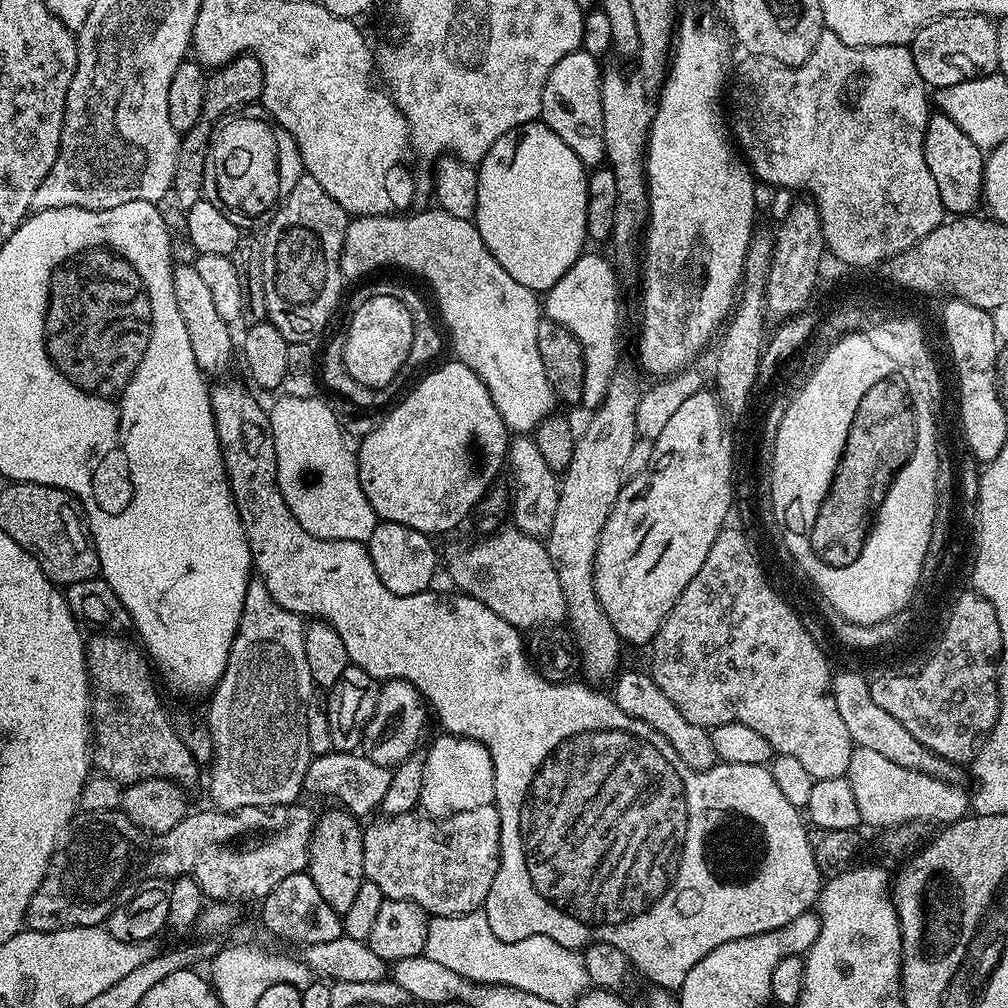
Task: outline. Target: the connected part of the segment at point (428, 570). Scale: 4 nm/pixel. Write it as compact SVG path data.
M385 520L377 523L374 534L370 534L366 542L366 547L370 554L370 562L374 562L374 570L378 570L378 578L382 578L382 586L386 586L390 594L413 596L419 592L427 592L433 587L438 548L436 552L432 540L433 537L429 533L402 526L398 522Z

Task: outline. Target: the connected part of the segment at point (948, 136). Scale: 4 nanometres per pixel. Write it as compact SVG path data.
M932 114L929 115L926 126L924 153L926 166L930 166L930 174L934 174L934 182L938 186L945 213L975 213L981 207L984 198L985 149L974 146L974 142L970 142L970 138L962 134L962 129L950 122L950 118Z

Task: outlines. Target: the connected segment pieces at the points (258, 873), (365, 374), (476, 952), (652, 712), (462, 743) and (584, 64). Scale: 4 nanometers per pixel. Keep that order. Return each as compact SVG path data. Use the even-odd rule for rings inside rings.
M281 802L278 806L246 806L239 808L233 812L225 812L223 810L211 810L212 812L196 812L184 817L182 822L178 822L178 826L174 826L174 830L166 830L159 834L149 834L143 832L134 822L130 822L130 818L119 810L107 811L103 813L104 828L100 828L96 832L96 840L76 840L68 849L61 851L58 856L58 868L60 864L60 872L57 870L49 871L43 882L38 886L38 890L34 894L34 898L30 898L30 906L28 907L27 927L34 932L53 932L54 930L62 930L63 928L94 928L103 925L107 921L108 915L119 906L129 900L138 889L145 887L149 882L171 882L178 876L190 876L194 882L198 882L200 889L204 891L205 897L212 902L237 902L236 900L256 900L263 901L265 896L270 894L270 890L274 890L274 886L278 886L278 882L282 882L282 878L290 878L290 874L298 874L305 871L308 867L308 847L312 841L312 830L316 827L316 816L314 812L304 805L304 802L294 804L285 804Z
M399 295L372 296L362 301L348 324L348 337L345 335L342 340L344 361L350 378L362 382L362 386L367 388L387 389L387 384L400 371L405 371L413 338L414 326L410 310L406 310Z
M480 910L461 916L431 917L422 954L476 984L505 984L518 990L541 994L579 994L590 984L584 957L577 949L562 946L549 936L531 936L518 942L502 942L502 938L490 930Z
M647 671L623 672L615 677L616 689L611 689L610 692L612 699L616 701L616 708L622 710L622 714L630 714L630 718L638 718L654 726L654 730L658 730L658 734L662 734L662 738L666 738L666 742L670 742L670 746L678 750L678 758L682 758L686 766L696 768L699 772L713 768L718 761L709 729L690 722L690 718L686 718L686 714L682 714L682 710L678 710L678 706L674 706L674 702L670 702L670 698L666 698L662 690L658 690Z
M440 734L423 755L419 807L429 817L443 818L449 813L475 810L477 806L486 806L495 801L496 771L485 744L455 734Z
M571 52L558 61L550 70L546 86L542 90L540 120L578 154L586 166L600 166L605 163L604 130L602 128L602 86L600 78L602 64L597 57L585 52Z

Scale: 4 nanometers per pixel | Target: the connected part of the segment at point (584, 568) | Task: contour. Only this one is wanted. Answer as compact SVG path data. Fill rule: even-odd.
M624 370L615 372L604 400L589 415L592 417L584 433L581 431L577 435L574 458L570 458L570 466L559 481L558 514L554 514L554 526L546 537L548 553L568 607L566 628L576 645L579 667L582 672L584 668L589 676L585 677L592 682L600 682L596 680L604 680L608 675L611 677L621 667L622 641L602 610L594 590L594 558L612 503L626 483L626 461L638 439L636 407L641 395L642 387L634 373Z

